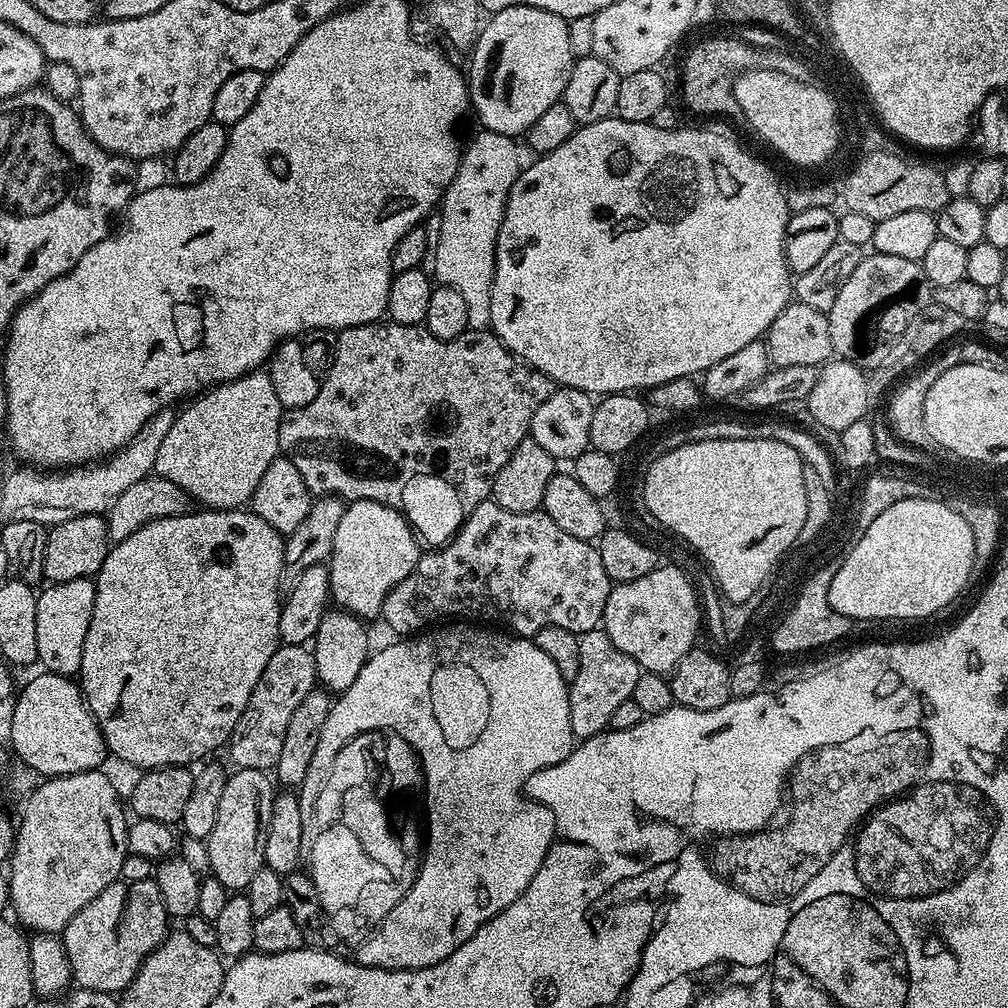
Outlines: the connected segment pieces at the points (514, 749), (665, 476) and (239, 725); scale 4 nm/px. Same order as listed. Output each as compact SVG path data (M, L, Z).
M488 626L472 627L476 628L440 628L437 632L428 630L423 634L413 635L411 638L397 639L397 644L388 644L385 648L378 649L377 652L375 649L362 666L362 670L358 670L358 678L354 678L354 683L333 699L330 714L326 714L326 722L322 725L322 731L318 737L318 747L314 750L314 755L310 757L306 778L302 778L302 782L298 785L302 822L308 826L312 824L312 820L317 815L316 803L321 803L322 785L324 785L325 775L330 771L330 762L336 756L336 748L340 748L340 744L352 738L355 732L378 730L380 724L388 724L392 728L400 728L400 732L410 734L410 739L415 742L416 748L424 752L424 764L428 764L428 808L432 808L432 820L426 825L428 841L424 844L424 861L421 862L420 869L417 872L415 870L414 879L408 886L408 893L401 898L398 906L394 906L394 910L386 914L383 922L377 924L373 931L359 941L357 948L360 949L354 953L354 959L356 963L367 968L391 968L393 972L408 972L411 968L434 966L450 958L450 954L454 954L454 950L458 950L462 942L466 942L485 922L493 920L499 912L506 910L506 906L513 904L523 894L526 886L530 886L534 874L538 874L556 838L554 814L546 805L538 804L535 800L525 797L524 783L528 781L530 774L554 766L572 753L574 737L570 726L569 681L564 680L562 674L558 674L558 666L554 666L553 660L542 650L538 650L538 646L531 639L509 634L507 631L504 631L505 633L491 632L488 629L491 627Z
M726 438L716 441L694 441L662 454L642 472L644 502L651 519L654 518L662 527L669 528L673 532L673 537L688 536L688 541L694 542L697 553L701 557L704 555L702 560L705 565L716 564L716 576L720 576L720 583L752 592L753 585L760 584L761 577L767 574L768 564L772 564L772 560L776 560L776 556L780 556L784 544L798 538L798 532L802 530L802 522L806 522L804 465L803 458L799 456L798 450L794 450L794 446L788 446L786 442L778 442L770 438Z
M281 643L270 662L266 662L266 670L262 670L262 678L258 678L258 686L254 686L254 694L250 694L250 702L246 702L246 710L242 710L242 718L238 718L232 737L228 739L226 753L233 765L259 772L275 769L278 754L282 754L286 725L298 702L313 692L317 684L316 663L311 651L299 644Z

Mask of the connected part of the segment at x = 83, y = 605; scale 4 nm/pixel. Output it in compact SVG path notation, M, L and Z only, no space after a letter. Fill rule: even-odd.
M91 579L49 583L45 592L41 591L36 598L38 610L38 661L47 671L59 676L75 677L82 666L82 646L86 646L86 630L90 630L90 618L94 614L96 586Z

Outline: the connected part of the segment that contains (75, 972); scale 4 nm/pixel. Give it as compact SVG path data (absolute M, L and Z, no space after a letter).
M155 879L142 882L115 880L94 902L82 906L64 927L62 943L73 981L95 992L123 993L138 974L142 962L164 941L170 917L158 894Z

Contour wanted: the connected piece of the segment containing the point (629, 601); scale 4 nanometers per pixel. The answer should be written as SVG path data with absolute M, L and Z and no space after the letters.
M668 564L665 568L664 565L657 566L642 578L613 586L606 598L602 621L604 632L610 634L610 642L614 642L614 646L618 646L622 654L630 654L630 658L634 658L634 662L638 662L644 672L671 674L678 662L682 662L682 658L697 643L696 635L702 632L702 600L697 585L693 584L688 581L688 576L682 569Z

